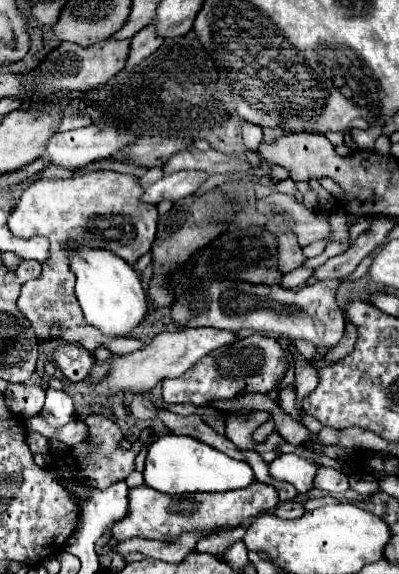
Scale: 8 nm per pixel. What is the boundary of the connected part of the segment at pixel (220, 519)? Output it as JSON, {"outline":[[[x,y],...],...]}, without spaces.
{"outline":[[[252,483],[244,489],[218,491],[218,493],[190,493],[190,495],[164,495],[148,485],[130,489],[130,517],[120,521],[110,529],[110,537],[116,541],[144,537],[158,541],[178,541],[182,533],[202,533],[202,535],[222,535],[244,521],[270,513],[278,505],[278,495],[272,485]]]}

